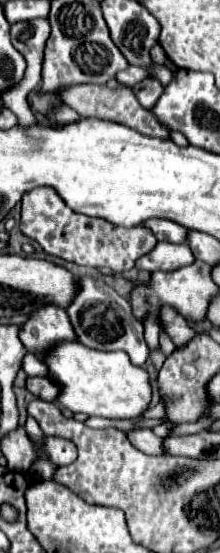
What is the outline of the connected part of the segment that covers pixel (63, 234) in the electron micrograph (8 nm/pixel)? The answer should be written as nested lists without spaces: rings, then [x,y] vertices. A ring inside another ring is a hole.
[[[35,188],[23,196],[19,228],[27,238],[39,242],[49,256],[57,256],[79,266],[111,268],[117,274],[131,270],[135,266],[135,260],[147,254],[157,244],[151,230],[143,226],[121,228],[105,220],[87,218],[73,212],[51,188]]]

